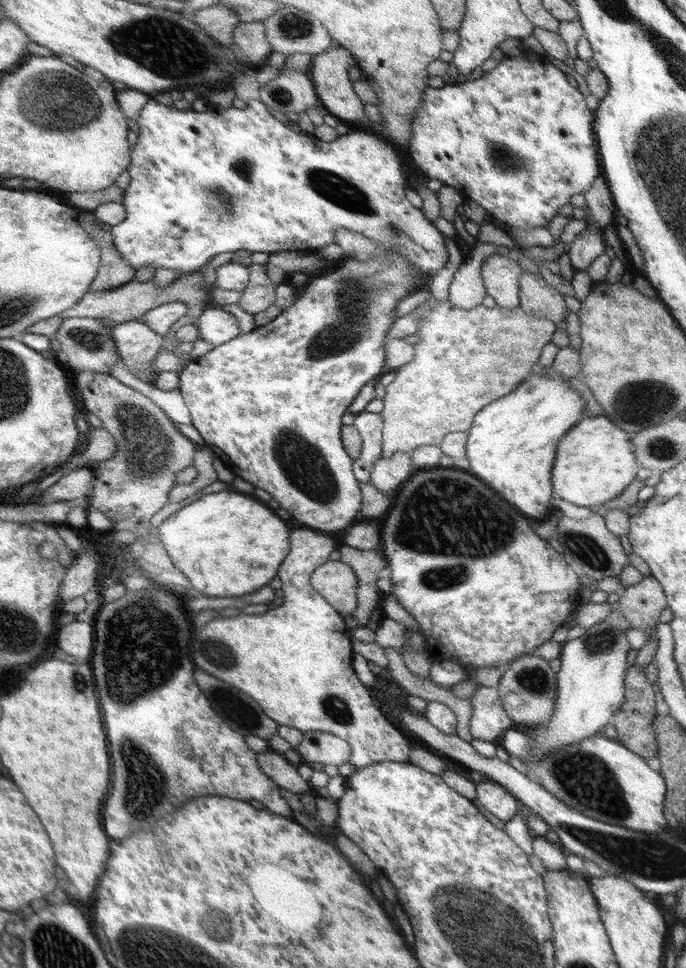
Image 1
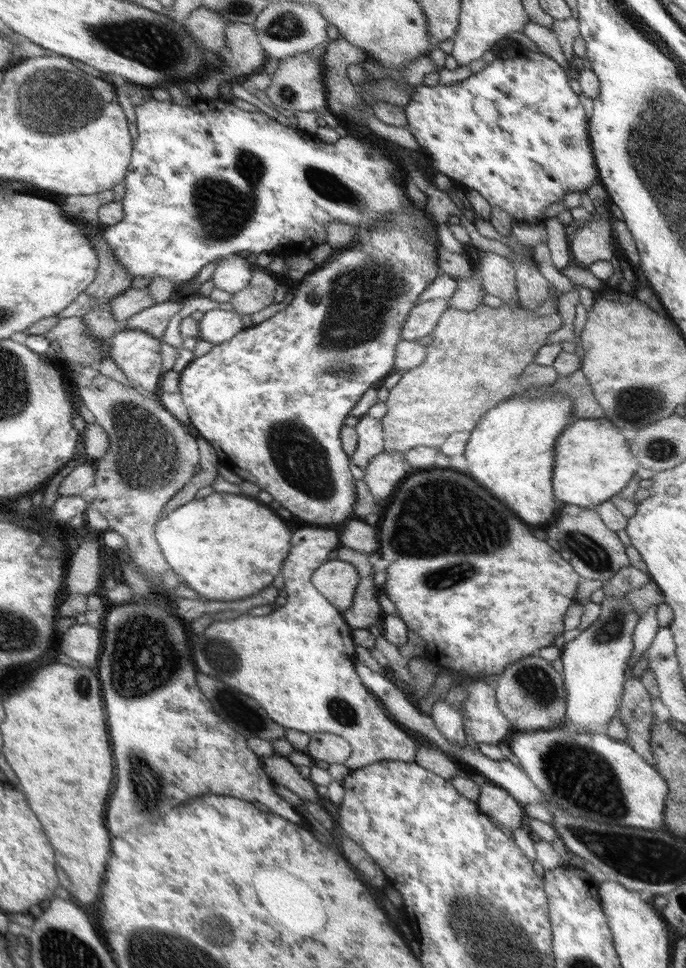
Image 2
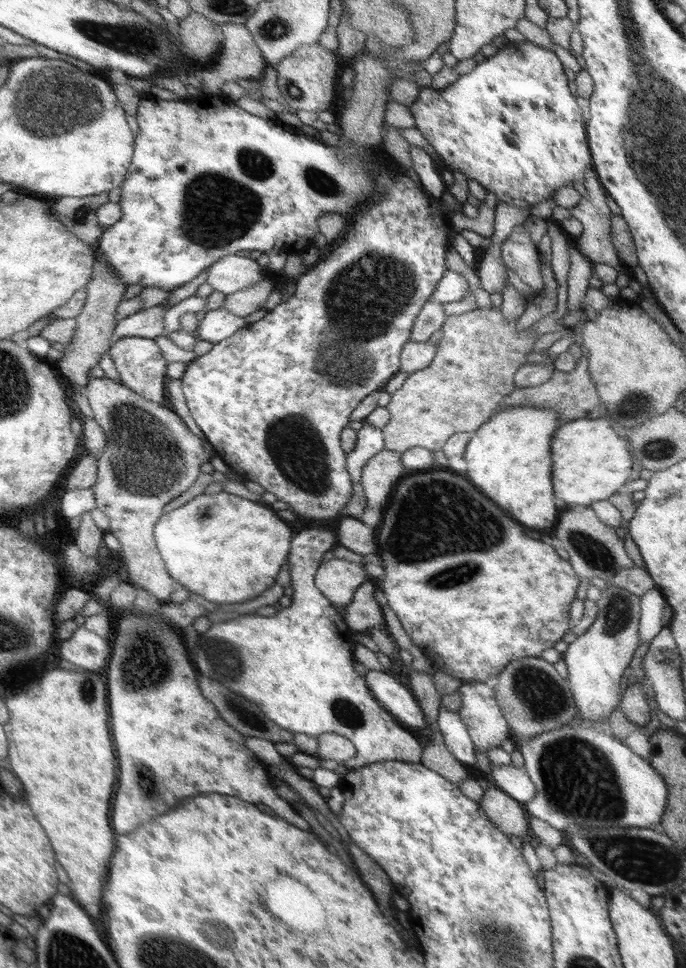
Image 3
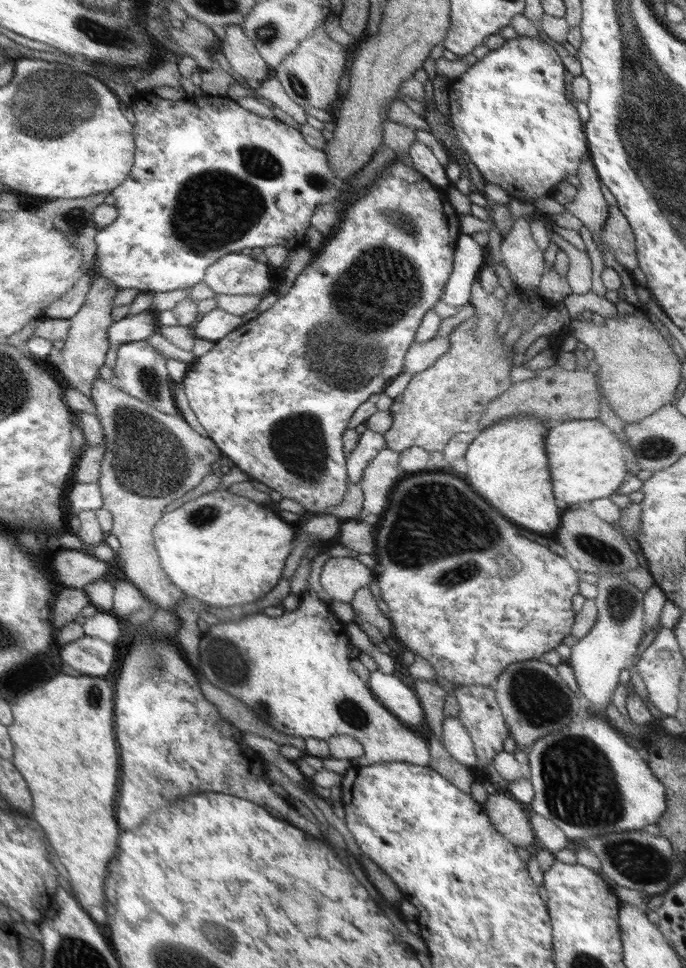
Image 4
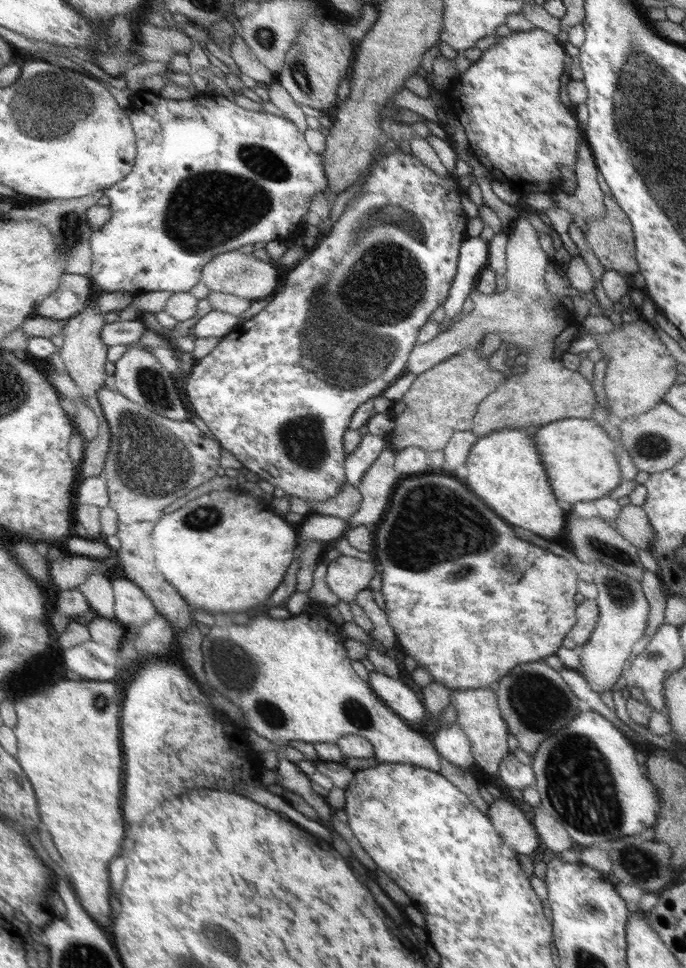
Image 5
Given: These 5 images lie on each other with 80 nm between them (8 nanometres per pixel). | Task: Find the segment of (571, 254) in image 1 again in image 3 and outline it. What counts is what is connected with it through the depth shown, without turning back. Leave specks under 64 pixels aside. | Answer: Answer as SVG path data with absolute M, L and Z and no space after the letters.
M593 168L586 171L583 185L586 195L581 197L574 207L569 208L571 217L573 216L582 224L582 232L575 238L572 237L573 245L589 263L607 264L618 272L620 268L625 268L625 266L619 261L610 239L610 218L613 214L609 212L605 203L604 188L598 181Z

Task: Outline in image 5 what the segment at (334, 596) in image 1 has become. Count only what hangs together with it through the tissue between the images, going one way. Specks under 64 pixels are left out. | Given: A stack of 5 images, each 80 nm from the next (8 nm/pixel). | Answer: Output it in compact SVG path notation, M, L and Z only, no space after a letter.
M340 554L326 565L325 584L337 596L339 601L349 604L355 600L359 592L368 588L369 580L375 576L374 565L374 561L365 562L362 559L351 558Z

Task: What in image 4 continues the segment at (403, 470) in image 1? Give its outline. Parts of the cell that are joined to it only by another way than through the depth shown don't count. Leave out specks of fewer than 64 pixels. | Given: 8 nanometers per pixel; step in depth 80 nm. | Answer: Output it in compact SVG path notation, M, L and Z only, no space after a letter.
M383 447L367 463L358 483L363 496L362 512L353 518L354 521L362 522L361 518L367 514L381 516L399 482L398 455L398 452Z

